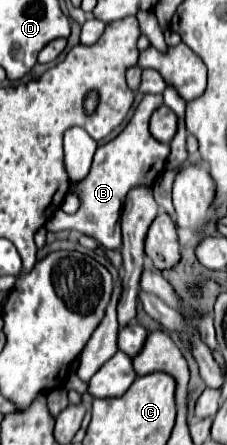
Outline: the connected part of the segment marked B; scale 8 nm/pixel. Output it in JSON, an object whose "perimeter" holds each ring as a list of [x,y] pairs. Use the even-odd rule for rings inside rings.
{"perimeter":[[[146,95],[142,99],[142,103],[138,105],[130,123],[124,127],[124,131],[116,139],[112,139],[96,149],[90,173],[80,183],[76,183],[72,189],[72,193],[76,193],[80,197],[80,209],[74,215],[56,211],[54,217],[46,223],[48,231],[76,229],[84,235],[98,239],[102,243],[102,247],[106,247],[106,249],[118,249],[121,246],[121,211],[128,191],[134,185],[138,185],[138,181],[146,181],[148,185],[154,183],[160,177],[160,173],[164,171],[168,153],[170,153],[170,147],[166,143],[152,139],[152,135],[148,131],[150,115],[160,105],[162,105],[162,95]]]}

